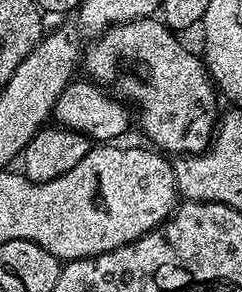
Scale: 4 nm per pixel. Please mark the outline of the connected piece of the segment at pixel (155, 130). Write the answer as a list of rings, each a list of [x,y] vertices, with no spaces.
[[[142,18],[139,20],[128,20],[126,24],[114,24],[113,27],[108,28],[100,36],[92,41],[93,44],[83,52],[83,68],[86,68],[88,79],[100,86],[100,88],[108,90],[116,99],[124,102],[126,105],[132,106],[135,109],[135,124],[141,127],[141,132],[146,136],[148,143],[154,149],[160,150],[162,153],[170,154],[174,152],[174,157],[184,158],[186,156],[200,156],[206,148],[210,147],[211,141],[215,135],[215,129],[219,123],[219,111],[217,112],[217,100],[219,101],[219,92],[213,83],[213,77],[209,75],[209,69],[206,61],[200,55],[197,56],[189,48],[184,48],[177,40],[172,28],[169,28],[157,18]]]

